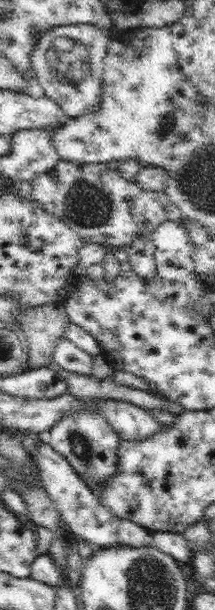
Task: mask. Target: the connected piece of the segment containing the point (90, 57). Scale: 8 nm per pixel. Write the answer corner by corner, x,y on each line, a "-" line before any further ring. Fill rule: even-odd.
91,23
53,27
37,39
29,55
29,64
35,72
35,79
45,90
45,96
57,102
68,117
92,112
100,106
104,60
112,40
111,31

